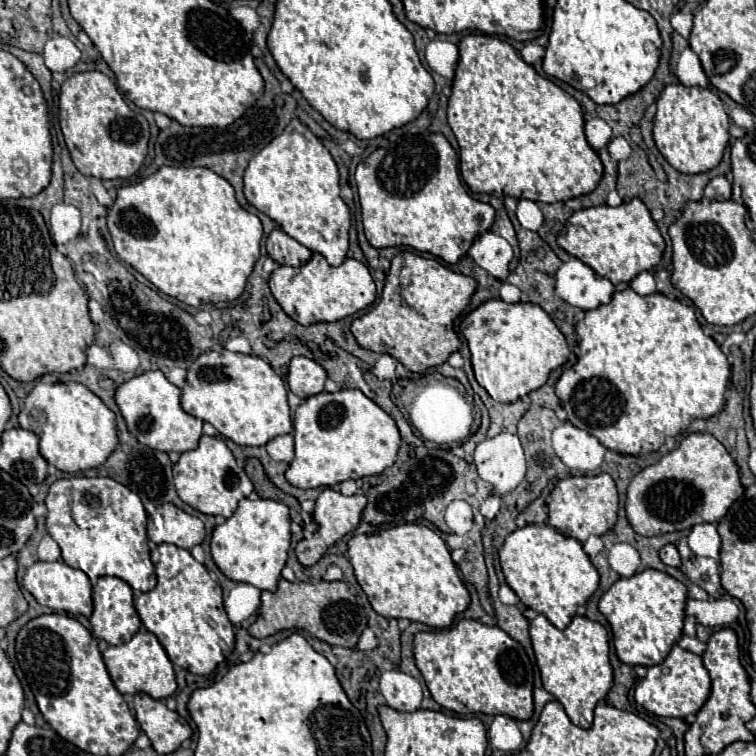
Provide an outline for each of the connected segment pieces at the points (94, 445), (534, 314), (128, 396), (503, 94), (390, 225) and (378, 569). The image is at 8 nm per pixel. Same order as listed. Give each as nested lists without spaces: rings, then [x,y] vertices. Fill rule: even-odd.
[[[38,383],[18,415],[20,427],[40,437],[42,457],[60,471],[78,473],[98,467],[118,445],[116,415],[82,383]]]
[[[490,299],[466,315],[460,331],[468,341],[478,383],[500,403],[514,403],[542,387],[548,381],[548,375],[564,365],[570,355],[560,329],[542,307],[532,303],[510,305],[502,299]]]
[[[146,371],[138,377],[132,377],[130,381],[122,383],[116,391],[116,403],[126,419],[128,431],[146,447],[158,449],[158,451],[190,451],[198,447],[200,435],[202,435],[202,421],[188,415],[180,407],[180,395],[182,391],[172,385],[162,371]]]
[[[468,33],[458,43],[460,61],[448,101],[448,125],[460,145],[460,173],[474,193],[498,193],[542,203],[568,201],[588,195],[602,179],[602,161],[584,137],[580,103],[550,79],[524,63],[518,51],[492,35]]]
[[[394,131],[388,137],[386,147],[376,149],[356,167],[356,185],[360,195],[366,239],[370,241],[372,247],[378,249],[406,245],[424,253],[432,253],[452,265],[468,253],[474,239],[486,233],[496,217],[492,205],[476,201],[464,189],[458,173],[458,155],[442,133],[424,131],[412,135],[406,131]]]
[[[406,523],[400,527],[384,529],[374,535],[354,535],[348,541],[348,555],[362,591],[366,593],[374,611],[382,617],[396,617],[396,619],[404,617],[410,621],[418,621],[418,623],[442,629],[452,625],[454,617],[458,613],[464,613],[470,605],[470,593],[462,577],[458,575],[456,563],[452,563],[452,557],[444,539],[426,525]]]

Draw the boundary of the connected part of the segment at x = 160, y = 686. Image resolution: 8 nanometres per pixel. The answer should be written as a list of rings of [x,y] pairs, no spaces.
[[[138,631],[128,643],[122,645],[110,645],[104,653],[104,663],[110,671],[110,677],[116,685],[116,689],[124,693],[146,693],[154,699],[166,699],[176,691],[176,679],[174,679],[174,667],[156,639],[154,633],[150,631]]]

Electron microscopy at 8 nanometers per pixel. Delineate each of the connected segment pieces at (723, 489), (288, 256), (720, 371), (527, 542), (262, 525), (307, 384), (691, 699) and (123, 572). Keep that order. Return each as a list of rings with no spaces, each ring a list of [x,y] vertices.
[[[690,433],[678,449],[664,455],[658,463],[640,471],[628,485],[628,501],[626,501],[626,515],[630,525],[640,535],[662,535],[672,531],[690,529],[698,523],[716,523],[720,521],[730,505],[742,495],[744,487],[740,483],[740,471],[736,461],[730,457],[726,447],[712,437],[710,433]]]
[[[276,229],[268,235],[266,241],[268,255],[278,263],[278,265],[290,265],[290,267],[300,267],[304,265],[310,257],[312,251],[304,245],[300,245],[296,239],[286,235],[282,229]]]
[[[628,287],[624,291],[616,291],[614,297],[612,297],[612,301],[608,305],[602,305],[602,307],[598,307],[594,311],[586,311],[584,319],[576,325],[576,333],[580,335],[580,343],[578,343],[580,357],[578,357],[576,365],[570,367],[570,369],[566,369],[562,373],[562,377],[558,379],[558,383],[556,383],[556,395],[560,397],[562,407],[568,413],[568,421],[574,427],[584,429],[590,435],[594,435],[606,449],[616,449],[616,451],[628,453],[628,455],[644,455],[644,453],[650,453],[650,451],[658,451],[668,437],[676,437],[694,419],[708,419],[708,417],[712,417],[712,415],[716,415],[716,413],[722,411],[722,407],[724,407],[724,393],[726,393],[728,379],[730,379],[730,365],[728,365],[726,355],[718,347],[718,343],[712,337],[704,335],[700,323],[696,321],[696,313],[694,313],[692,307],[682,305],[680,301],[670,299],[670,297],[662,295],[662,293],[638,295],[634,289]]]
[[[526,525],[516,529],[506,537],[498,557],[504,577],[520,601],[546,615],[558,629],[566,629],[570,625],[578,607],[588,601],[600,583],[598,571],[584,553],[582,543],[562,535],[550,525]]]
[[[242,499],[236,513],[218,525],[212,533],[212,559],[218,569],[232,581],[250,583],[258,589],[276,591],[280,571],[286,565],[290,549],[290,515],[288,507],[270,499]]]
[[[294,357],[290,361],[288,385],[290,385],[290,391],[302,399],[322,393],[326,379],[328,379],[326,369],[320,363],[308,357]]]
[[[674,645],[666,661],[650,667],[646,677],[638,681],[634,699],[640,707],[644,707],[652,715],[684,719],[688,715],[696,715],[700,707],[706,703],[708,695],[710,695],[710,675],[702,663],[702,657]]]
[[[70,477],[52,483],[46,495],[46,527],[62,549],[66,565],[84,571],[92,581],[104,575],[120,577],[134,591],[156,587],[146,537],[146,509],[140,497],[110,477]]]

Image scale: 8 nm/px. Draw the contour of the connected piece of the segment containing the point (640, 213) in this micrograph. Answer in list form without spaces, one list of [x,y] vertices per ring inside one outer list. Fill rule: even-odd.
[[[640,199],[622,203],[620,207],[590,207],[576,211],[558,235],[558,245],[590,265],[598,275],[610,279],[614,285],[630,283],[638,273],[654,269],[662,261],[666,243]]]

